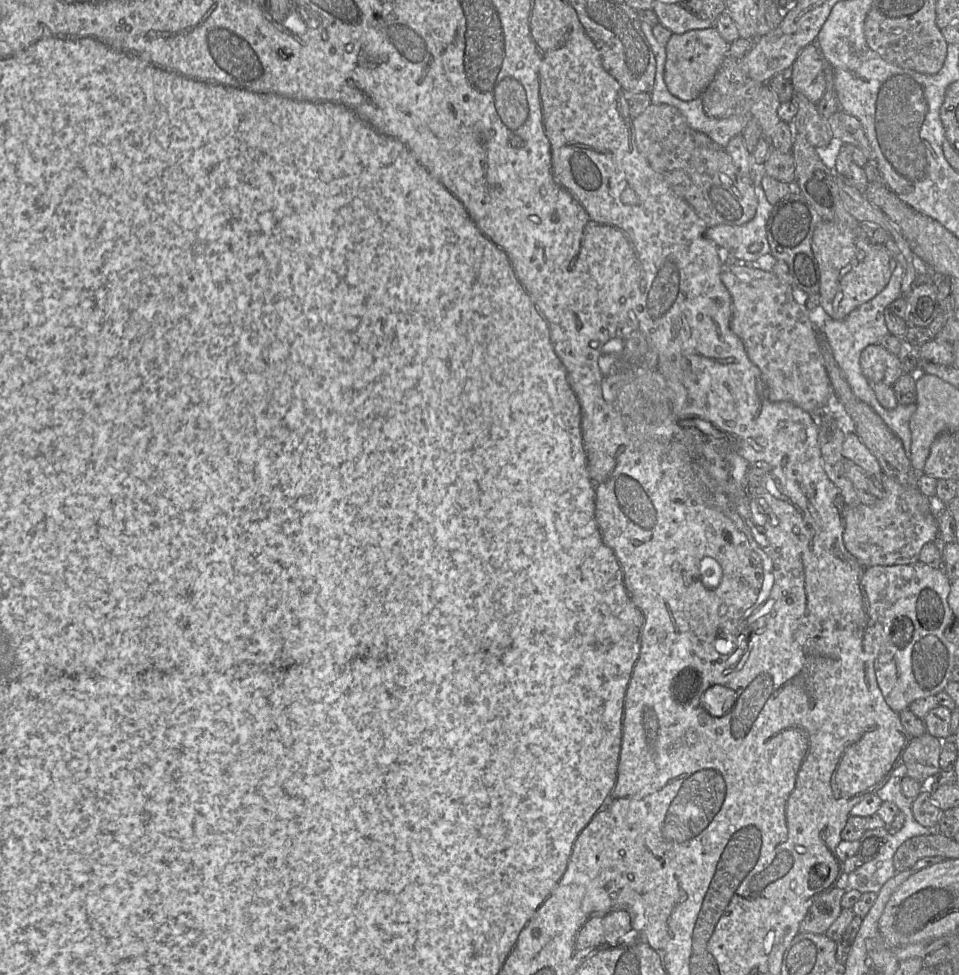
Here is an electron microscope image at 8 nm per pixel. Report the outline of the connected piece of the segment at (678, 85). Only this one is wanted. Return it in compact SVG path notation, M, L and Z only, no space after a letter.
M714 26L672 34L665 48L664 80L668 91L683 101L699 98L728 56L729 45Z

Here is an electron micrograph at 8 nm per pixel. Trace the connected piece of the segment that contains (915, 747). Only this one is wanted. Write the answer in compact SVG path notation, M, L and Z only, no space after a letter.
M929 733L912 738L901 759L907 767L906 775L923 783L937 773L941 769L939 757L942 744L942 740Z

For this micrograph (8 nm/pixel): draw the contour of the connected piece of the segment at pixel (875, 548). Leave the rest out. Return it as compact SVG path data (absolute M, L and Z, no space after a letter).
M884 474L880 476L880 482L884 495L876 499L872 506L843 506L842 503L844 547L863 568L918 562L921 548L937 541L936 504L924 496L917 486L904 486Z

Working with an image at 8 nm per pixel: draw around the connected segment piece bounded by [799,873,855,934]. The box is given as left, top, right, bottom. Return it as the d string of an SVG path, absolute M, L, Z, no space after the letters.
M842 873L839 880L836 882L834 886L830 889L823 891L818 894L811 907L809 908L806 916L800 923L800 932L809 932L815 934L825 934L828 928L833 924L833 922L838 918L842 911L841 899L847 890L855 890L855 889L845 889L843 887L843 879L845 875Z

